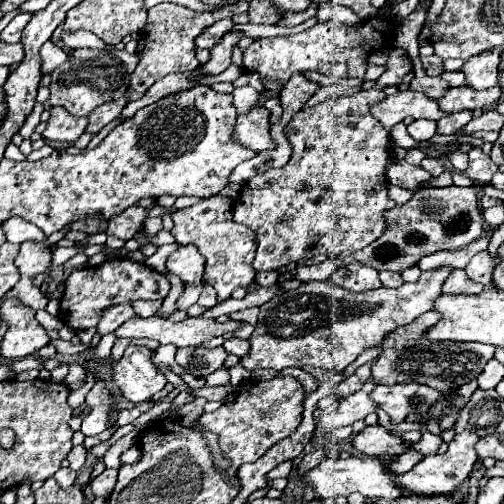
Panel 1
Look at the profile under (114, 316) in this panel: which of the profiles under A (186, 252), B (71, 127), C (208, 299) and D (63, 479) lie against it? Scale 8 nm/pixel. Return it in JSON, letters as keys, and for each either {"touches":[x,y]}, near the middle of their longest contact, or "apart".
{"A":"apart","B":"apart","C":"apart","D":"apart"}

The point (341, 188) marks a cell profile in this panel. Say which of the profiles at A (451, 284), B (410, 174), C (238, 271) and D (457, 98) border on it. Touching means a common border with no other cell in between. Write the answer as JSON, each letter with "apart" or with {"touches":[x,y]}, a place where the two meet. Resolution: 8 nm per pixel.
{"A":"apart","B":{"touches":[386,171]},"C":{"touches":[249,228]},"D":"apart"}

